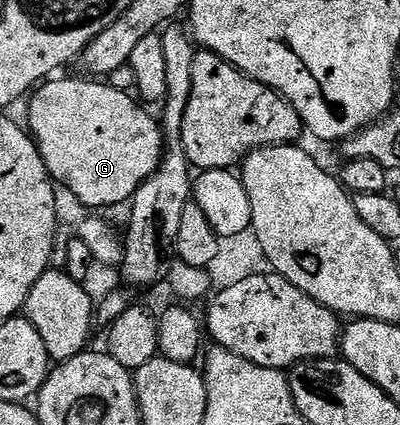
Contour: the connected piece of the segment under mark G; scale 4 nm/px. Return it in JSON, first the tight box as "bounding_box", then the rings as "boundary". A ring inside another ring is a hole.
{"bounding_box":[28,79,164,209],"boundary":[[[58,79],[47,80],[29,98],[31,101],[28,132],[34,138],[34,144],[44,159],[46,170],[61,188],[63,185],[80,204],[87,205],[90,209],[102,209],[105,205],[125,206],[142,186],[142,182],[154,174],[162,161],[164,138],[159,122],[155,118],[153,121],[129,92],[116,90],[101,80],[54,80]]]}

